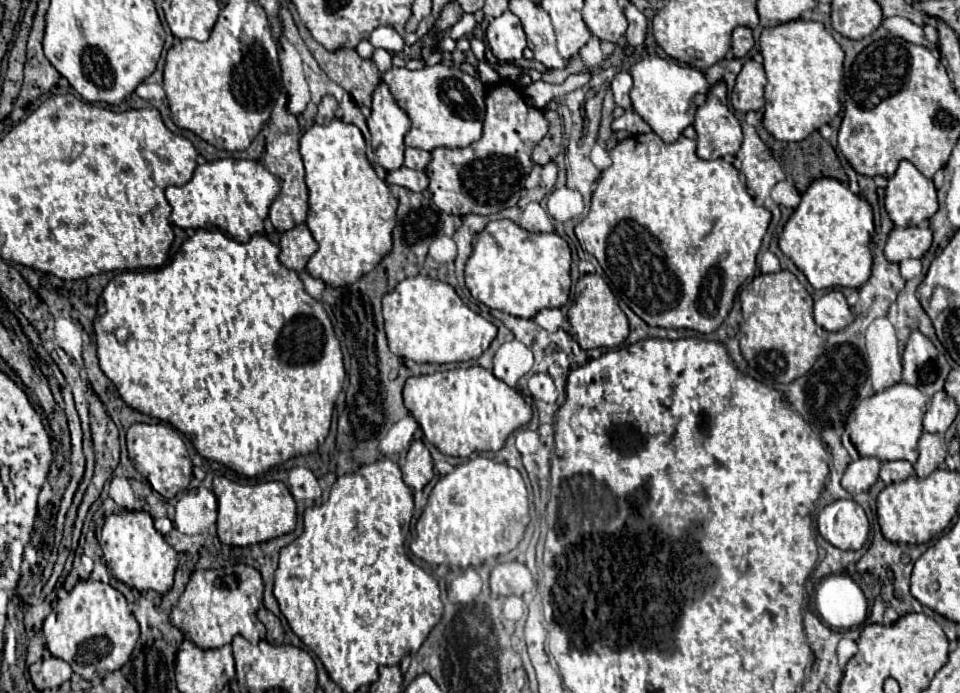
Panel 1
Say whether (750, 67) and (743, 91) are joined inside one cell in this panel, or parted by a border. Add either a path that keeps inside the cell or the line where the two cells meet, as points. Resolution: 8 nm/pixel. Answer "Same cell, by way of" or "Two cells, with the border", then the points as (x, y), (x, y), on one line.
Same cell, by way of (748, 81)

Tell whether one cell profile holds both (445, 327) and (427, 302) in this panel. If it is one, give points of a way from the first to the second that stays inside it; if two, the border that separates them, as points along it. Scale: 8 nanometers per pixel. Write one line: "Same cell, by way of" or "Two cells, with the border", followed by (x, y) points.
Same cell, by way of (445, 322)

